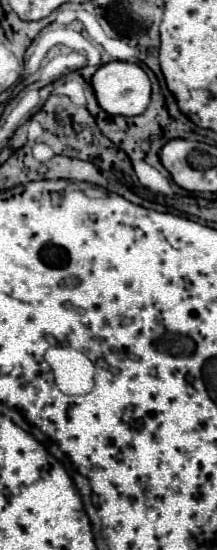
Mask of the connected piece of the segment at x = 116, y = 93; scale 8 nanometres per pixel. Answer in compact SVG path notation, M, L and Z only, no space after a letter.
M108 62L94 72L90 84L94 88L98 106L112 116L138 116L148 108L152 86L150 86L150 80L148 80L146 72L136 64Z

